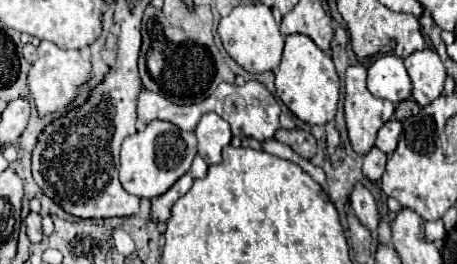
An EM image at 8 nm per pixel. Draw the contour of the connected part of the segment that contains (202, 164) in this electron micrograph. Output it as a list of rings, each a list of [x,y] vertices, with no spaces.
[[[195,156],[193,164],[191,164],[191,170],[189,170],[189,174],[191,174],[193,178],[205,178],[205,176],[207,176],[207,170],[209,170],[207,162],[205,162],[201,156]]]

